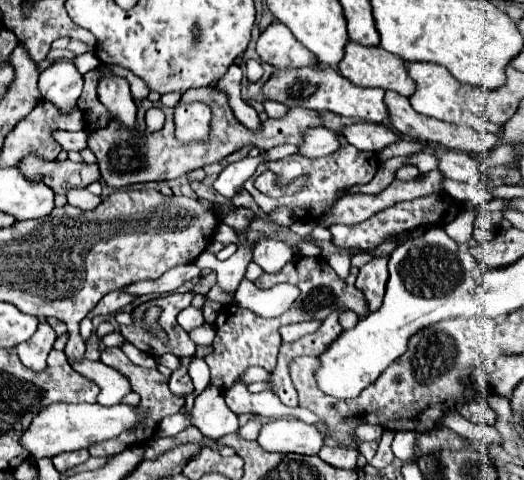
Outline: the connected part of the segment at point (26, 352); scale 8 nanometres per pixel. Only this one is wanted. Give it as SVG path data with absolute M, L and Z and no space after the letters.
M42 321L38 325L38 331L32 335L32 339L20 343L16 349L26 367L34 371L42 371L42 367L46 367L46 357L52 351L54 341L56 341L56 331L46 321Z

